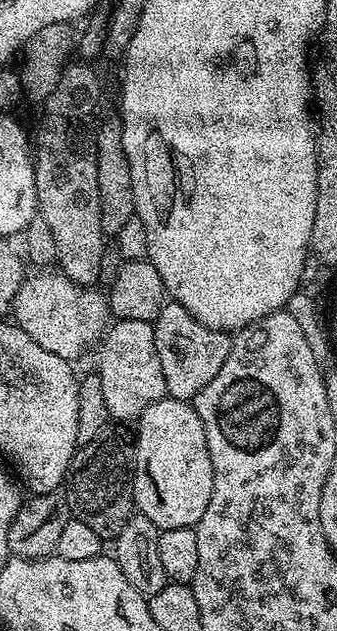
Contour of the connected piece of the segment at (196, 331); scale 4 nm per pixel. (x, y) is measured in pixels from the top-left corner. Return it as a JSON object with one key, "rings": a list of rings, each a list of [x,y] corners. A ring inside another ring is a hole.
{"rings":[[[175,301],[165,302],[152,328],[158,361],[162,364],[162,377],[166,377],[167,398],[195,400],[196,394],[214,381],[226,357],[230,357],[233,336],[229,332],[215,331],[202,325],[202,321],[198,321],[181,303]]]}

